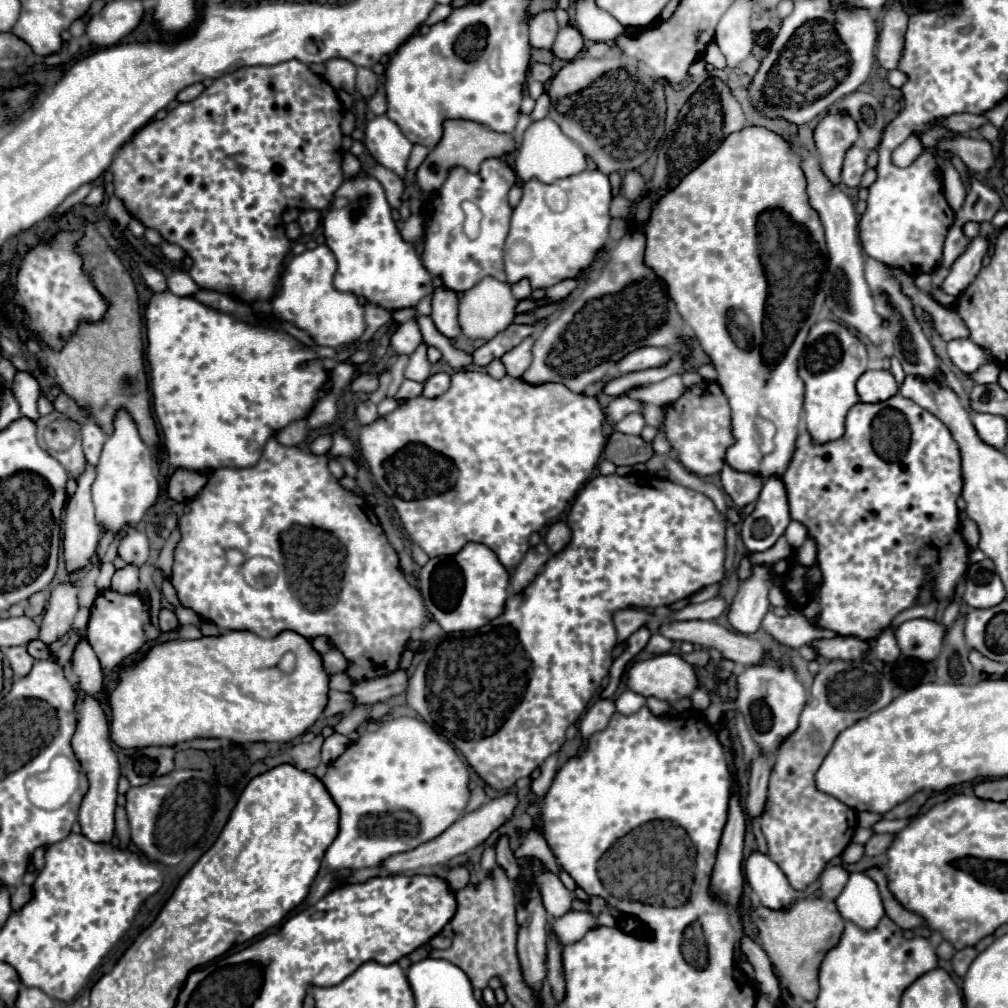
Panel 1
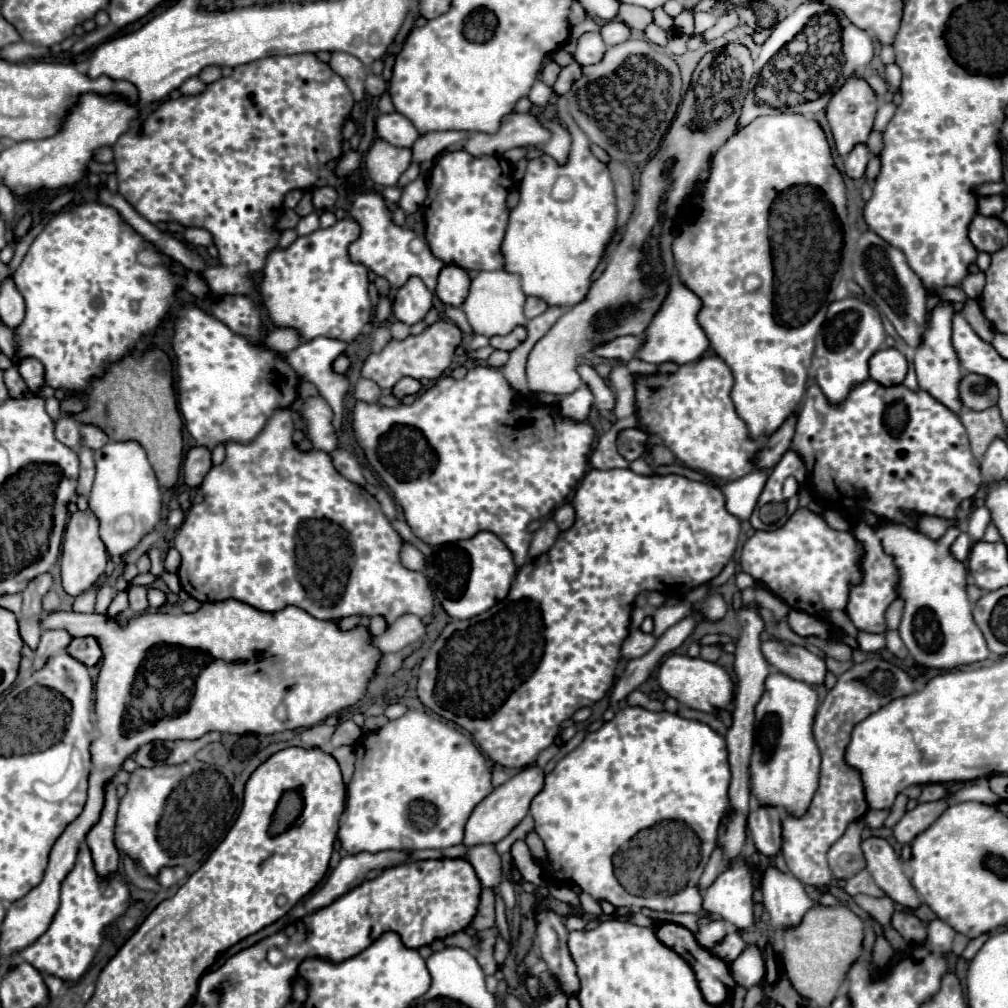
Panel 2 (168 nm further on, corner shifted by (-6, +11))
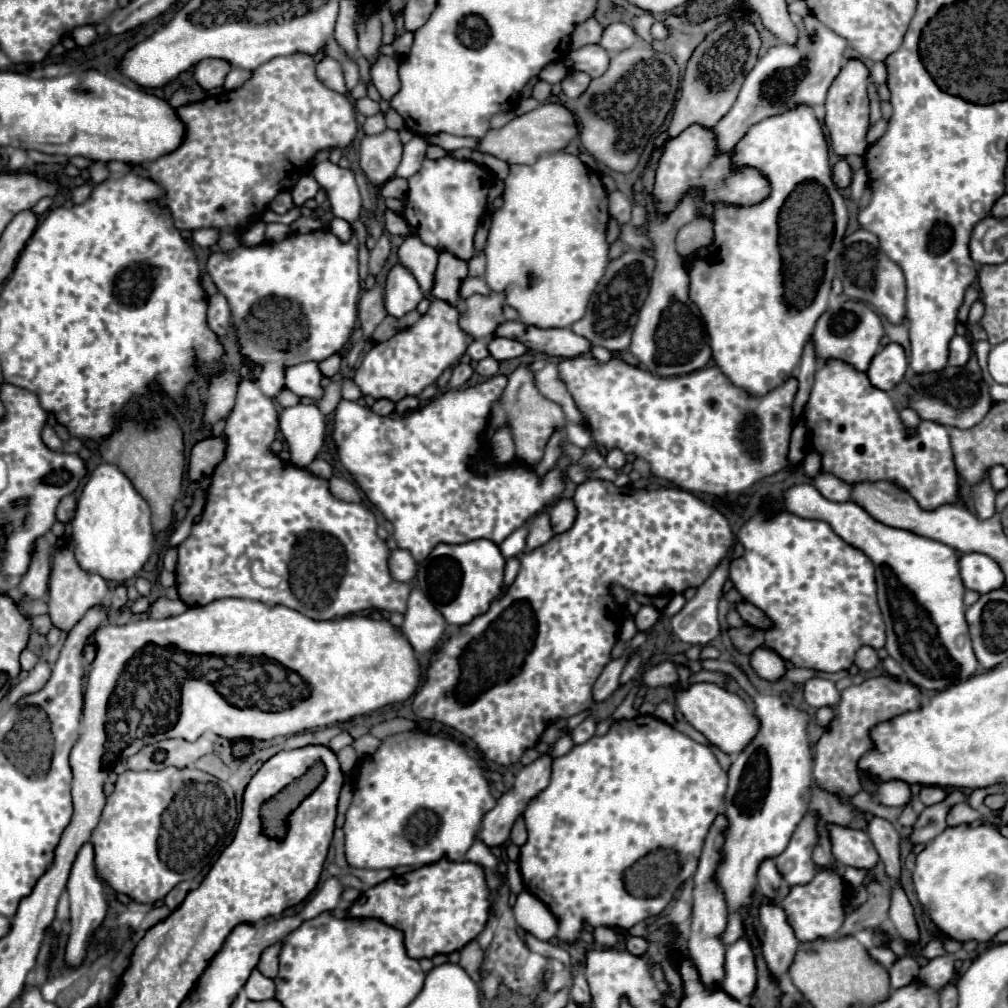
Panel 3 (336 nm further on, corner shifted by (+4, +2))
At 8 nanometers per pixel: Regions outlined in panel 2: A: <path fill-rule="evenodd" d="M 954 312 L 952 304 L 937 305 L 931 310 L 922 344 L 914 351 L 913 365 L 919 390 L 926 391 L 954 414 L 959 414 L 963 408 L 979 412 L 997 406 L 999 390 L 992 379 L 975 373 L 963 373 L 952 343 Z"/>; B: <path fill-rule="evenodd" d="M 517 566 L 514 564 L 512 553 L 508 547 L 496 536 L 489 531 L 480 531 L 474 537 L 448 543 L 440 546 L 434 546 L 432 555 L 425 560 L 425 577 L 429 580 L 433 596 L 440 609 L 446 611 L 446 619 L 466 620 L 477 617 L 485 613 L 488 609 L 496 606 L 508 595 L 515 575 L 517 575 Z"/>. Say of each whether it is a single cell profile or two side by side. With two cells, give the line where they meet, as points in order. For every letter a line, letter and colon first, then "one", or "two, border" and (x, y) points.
A: two, border (965, 374), (960, 379), (958, 387), (959, 399), (964, 407)
B: one

